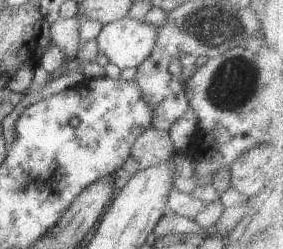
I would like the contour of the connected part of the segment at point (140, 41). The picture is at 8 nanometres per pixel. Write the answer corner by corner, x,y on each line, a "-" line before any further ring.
128,16
103,24
96,38
99,52
122,71
139,68
157,45
157,28

